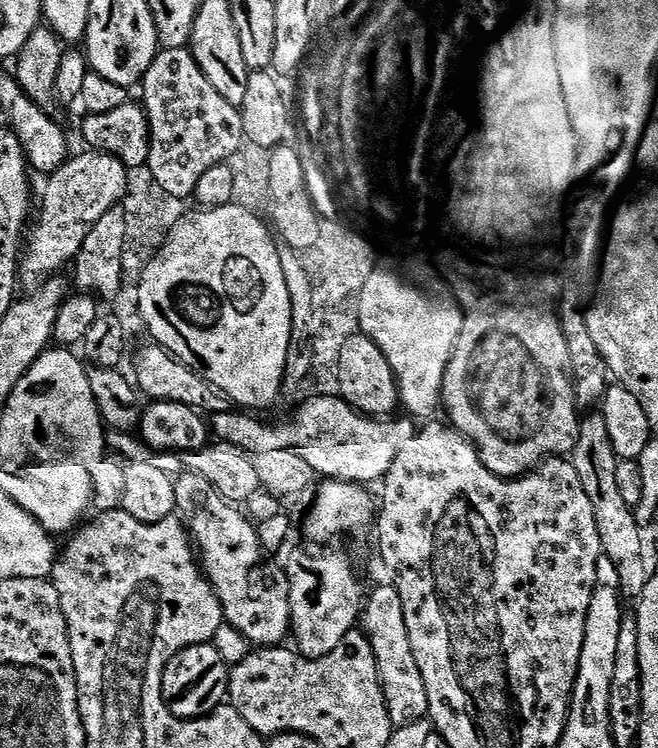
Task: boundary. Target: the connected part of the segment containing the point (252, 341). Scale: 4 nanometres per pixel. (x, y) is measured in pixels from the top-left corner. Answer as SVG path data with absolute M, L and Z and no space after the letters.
M235 202L222 208L196 210L193 216L186 214L168 235L162 254L149 262L138 285L138 315L156 339L153 341L244 410L268 408L281 399L291 344L292 314L286 274L279 261L277 241L269 225L260 220L263 219L257 213L247 212Z

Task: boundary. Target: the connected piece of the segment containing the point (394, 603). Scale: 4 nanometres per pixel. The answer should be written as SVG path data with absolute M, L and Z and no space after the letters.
M394 586L380 588L369 595L364 612L365 633L368 635L376 662L380 670L381 684L384 685L388 712L395 727L404 727L428 716L429 696L425 680L410 647L409 631L406 630L401 596Z

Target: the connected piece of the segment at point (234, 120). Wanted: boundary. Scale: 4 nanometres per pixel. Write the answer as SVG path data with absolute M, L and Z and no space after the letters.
M166 48L158 51L153 64L144 74L143 88L142 107L148 113L148 130L152 142L146 167L152 173L154 182L162 186L162 190L174 194L174 198L187 201L195 193L202 174L220 164L228 164L235 152L246 142L241 109L226 102L226 98L222 98L222 94L218 94L218 90L210 86L210 78L202 74L202 66L198 66L194 54L188 48Z

